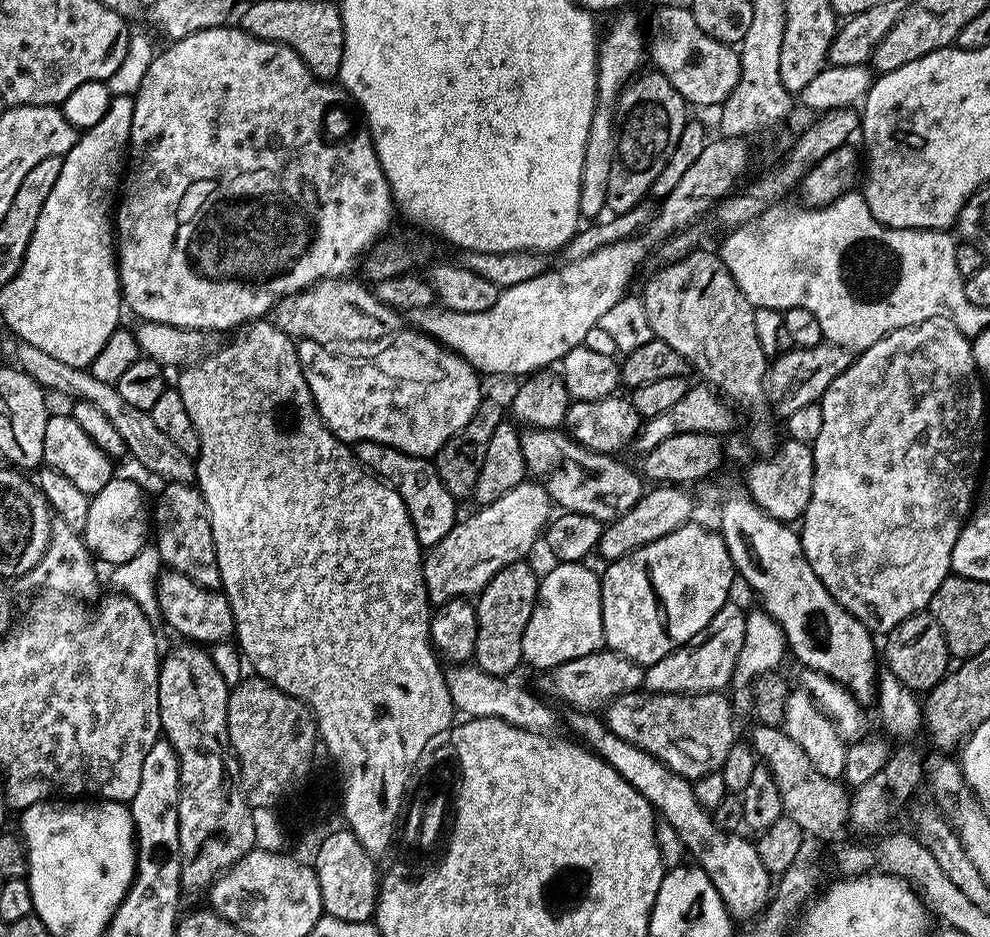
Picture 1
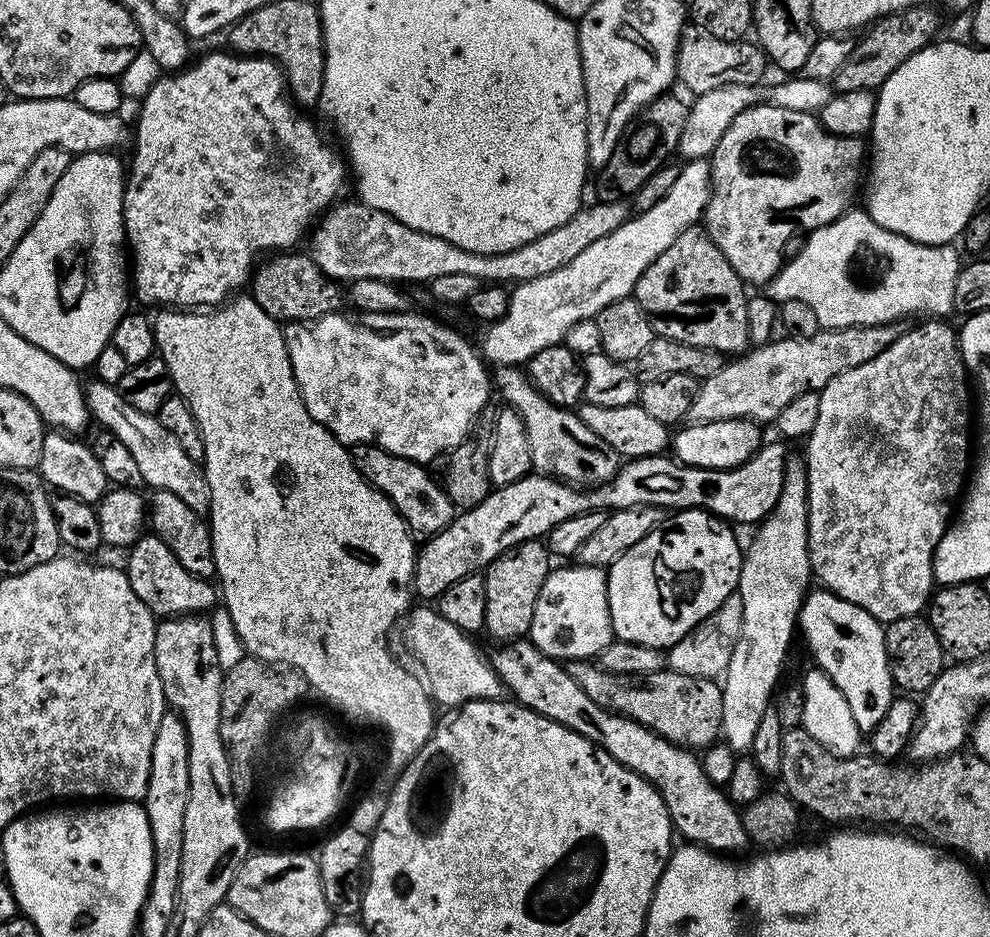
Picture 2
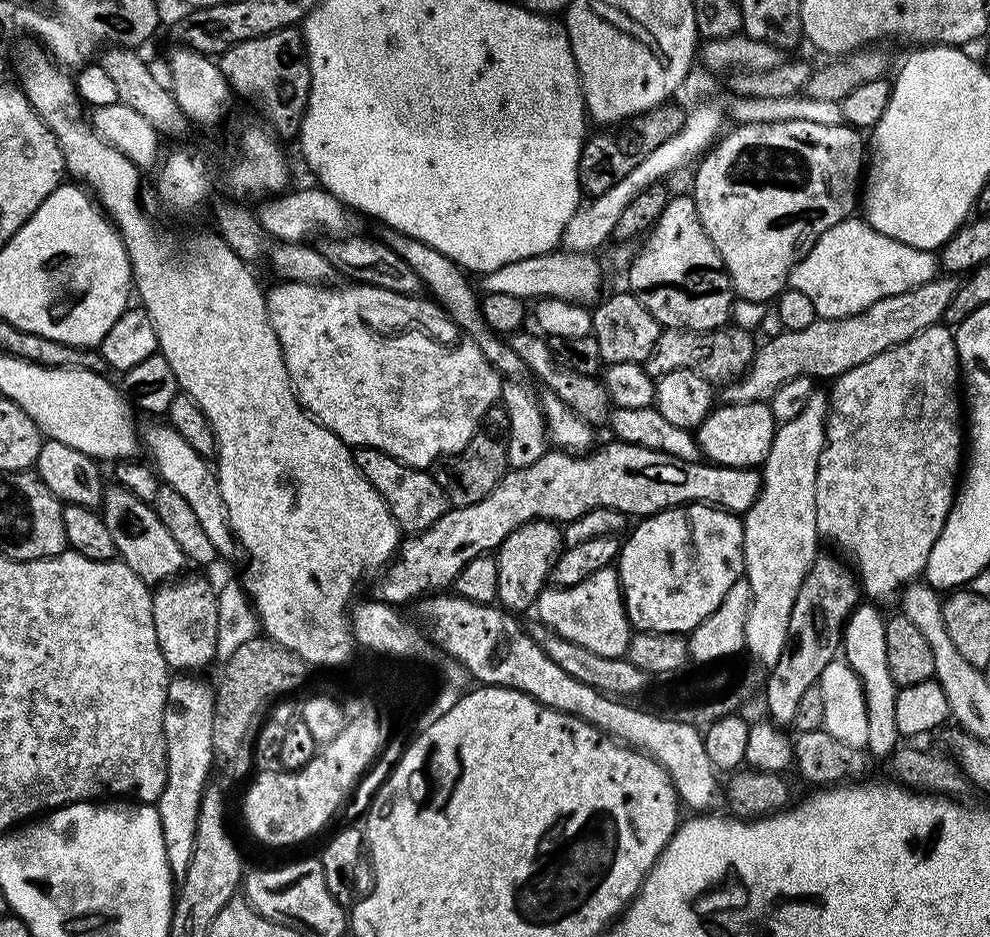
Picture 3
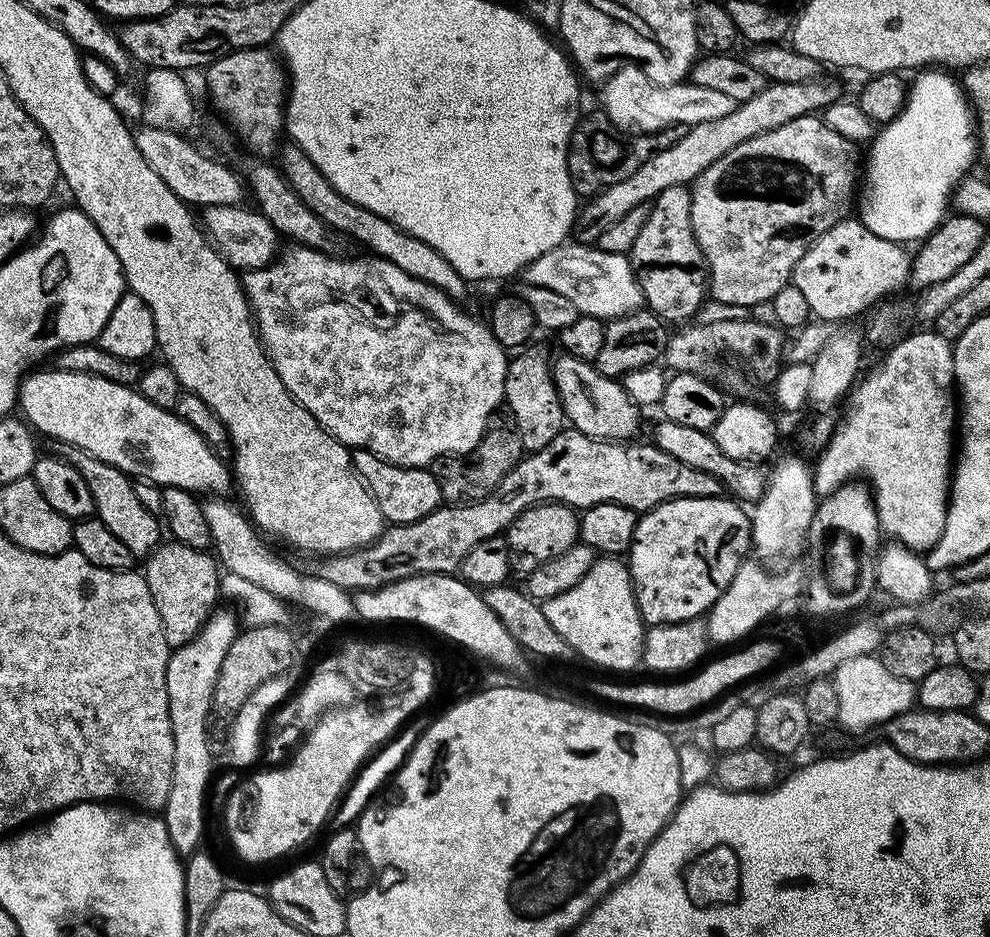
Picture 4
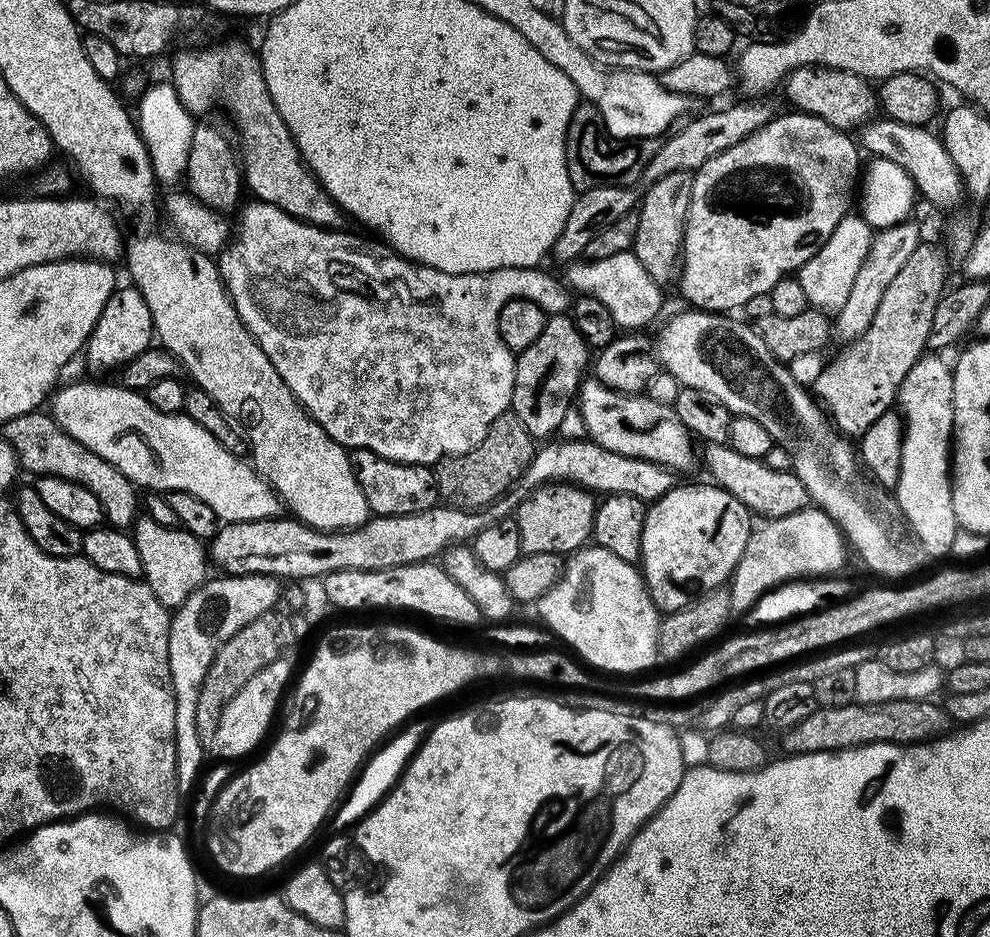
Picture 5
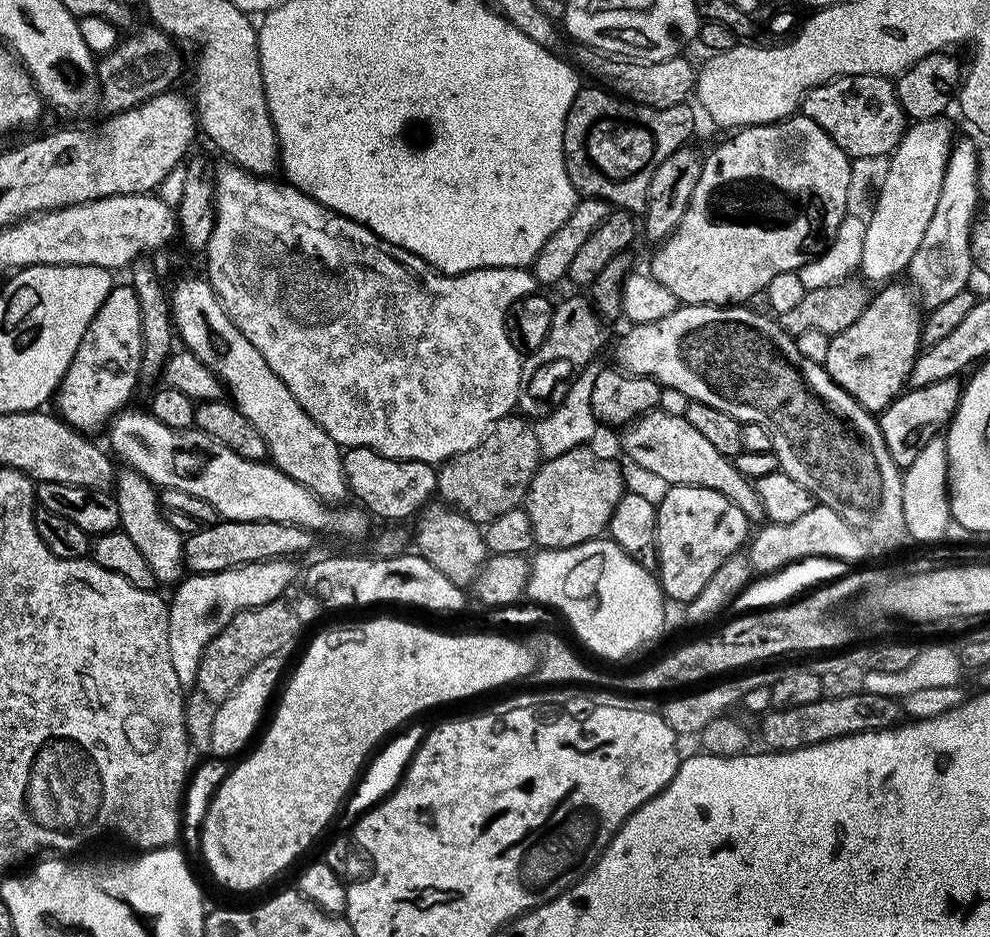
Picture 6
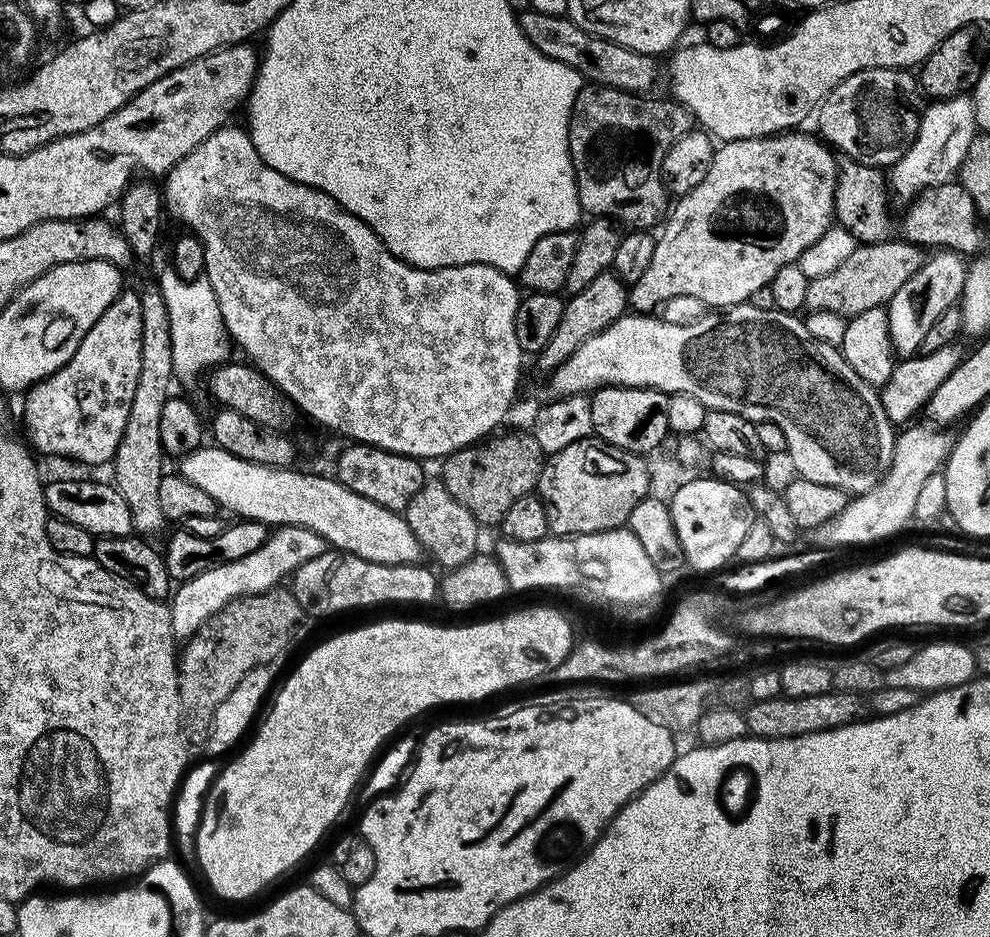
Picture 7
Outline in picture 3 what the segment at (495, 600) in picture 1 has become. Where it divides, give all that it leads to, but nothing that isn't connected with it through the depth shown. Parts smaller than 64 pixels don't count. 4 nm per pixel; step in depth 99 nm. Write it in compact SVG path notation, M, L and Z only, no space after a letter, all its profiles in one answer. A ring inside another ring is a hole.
M531 520L514 534L503 540L495 553L498 566L498 594L496 600L499 607L513 613L521 614L535 605L552 575L554 562L558 562L561 552L564 551L564 533L559 523L550 520Z

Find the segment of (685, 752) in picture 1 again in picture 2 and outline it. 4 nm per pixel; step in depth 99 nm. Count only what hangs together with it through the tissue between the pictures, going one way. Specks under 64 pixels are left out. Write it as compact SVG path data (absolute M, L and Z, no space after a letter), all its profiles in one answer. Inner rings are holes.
M591 659L570 660L567 661L566 667L570 678L574 678L574 682L578 682L578 686L586 690L588 697L598 702L598 706L602 706L608 712L616 712L619 716L629 716L634 722L646 726L651 732L657 732L679 748L703 750L717 743L721 735L723 690L715 679L692 677L690 674L671 670L654 674L614 674Z

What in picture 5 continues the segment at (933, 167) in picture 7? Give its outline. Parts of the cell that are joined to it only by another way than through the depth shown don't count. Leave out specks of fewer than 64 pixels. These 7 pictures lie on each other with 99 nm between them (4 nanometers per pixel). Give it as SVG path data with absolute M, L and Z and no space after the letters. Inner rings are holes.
M912 223L895 224L890 228L879 229L873 235L866 262L862 262L862 270L858 270L858 278L854 278L854 286L846 302L835 313L834 336L837 341L857 340L866 330L866 326L874 322L874 313L882 303L882 294L886 294L886 286L890 286L890 282L898 275L898 270L906 266L906 258L910 258L910 254L914 254L914 250L922 242L919 226Z

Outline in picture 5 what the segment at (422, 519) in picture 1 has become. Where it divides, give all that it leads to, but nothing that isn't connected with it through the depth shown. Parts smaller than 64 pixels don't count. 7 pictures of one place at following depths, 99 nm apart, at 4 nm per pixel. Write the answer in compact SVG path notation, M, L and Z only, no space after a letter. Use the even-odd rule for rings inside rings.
M353 448L350 452L354 478L366 494L368 511L372 516L405 516L437 507L436 473L427 464L403 464L374 454L374 450Z

